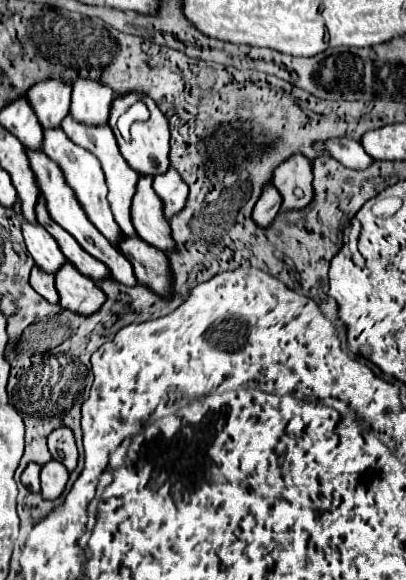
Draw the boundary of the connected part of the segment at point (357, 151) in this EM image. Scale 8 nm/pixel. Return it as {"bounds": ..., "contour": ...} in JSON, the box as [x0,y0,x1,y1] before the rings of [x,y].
{"bounds":[325,139,375,169],"contour":[[[351,139],[327,141],[325,147],[341,165],[349,169],[367,169],[375,161],[371,155],[367,155],[367,151],[359,141],[351,141]]]}

